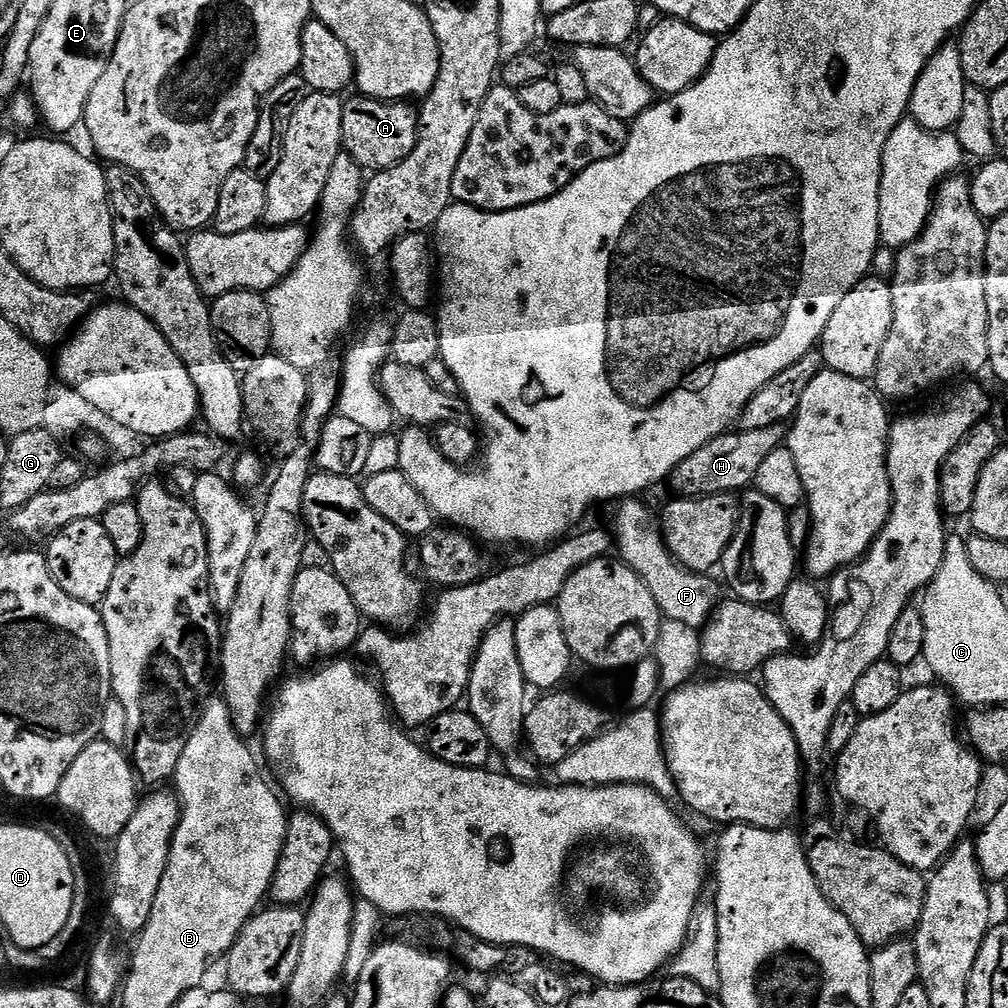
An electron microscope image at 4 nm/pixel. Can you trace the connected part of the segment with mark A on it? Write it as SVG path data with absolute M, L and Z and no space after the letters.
M359 94L347 97L342 110L343 151L353 156L365 170L389 168L402 162L402 158L414 150L418 135L418 112L412 107L408 102L375 100Z

